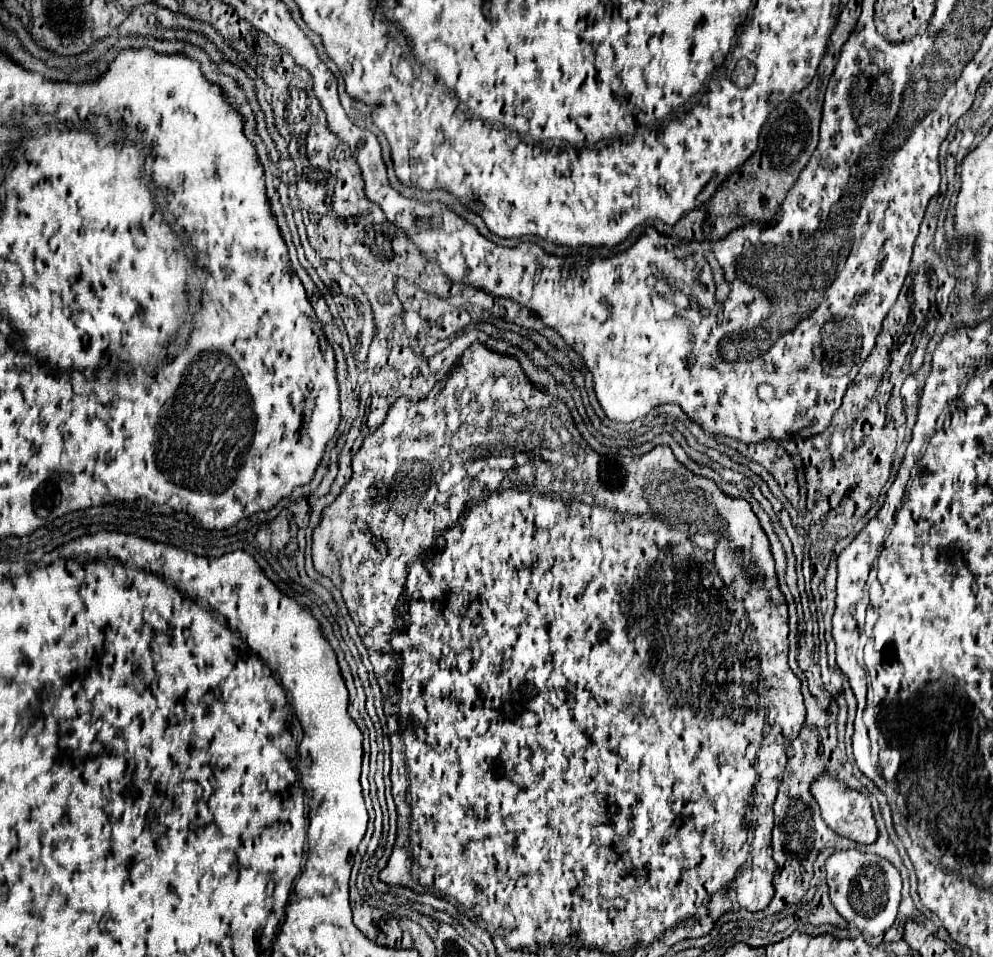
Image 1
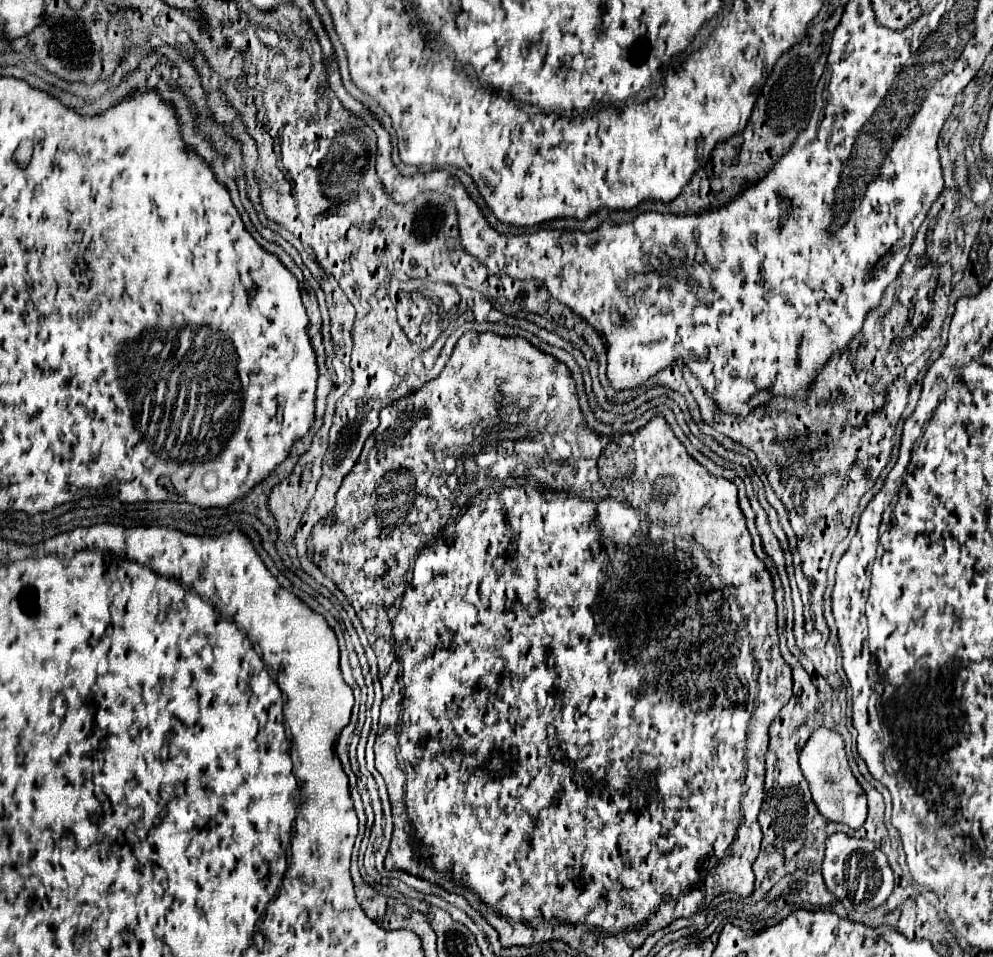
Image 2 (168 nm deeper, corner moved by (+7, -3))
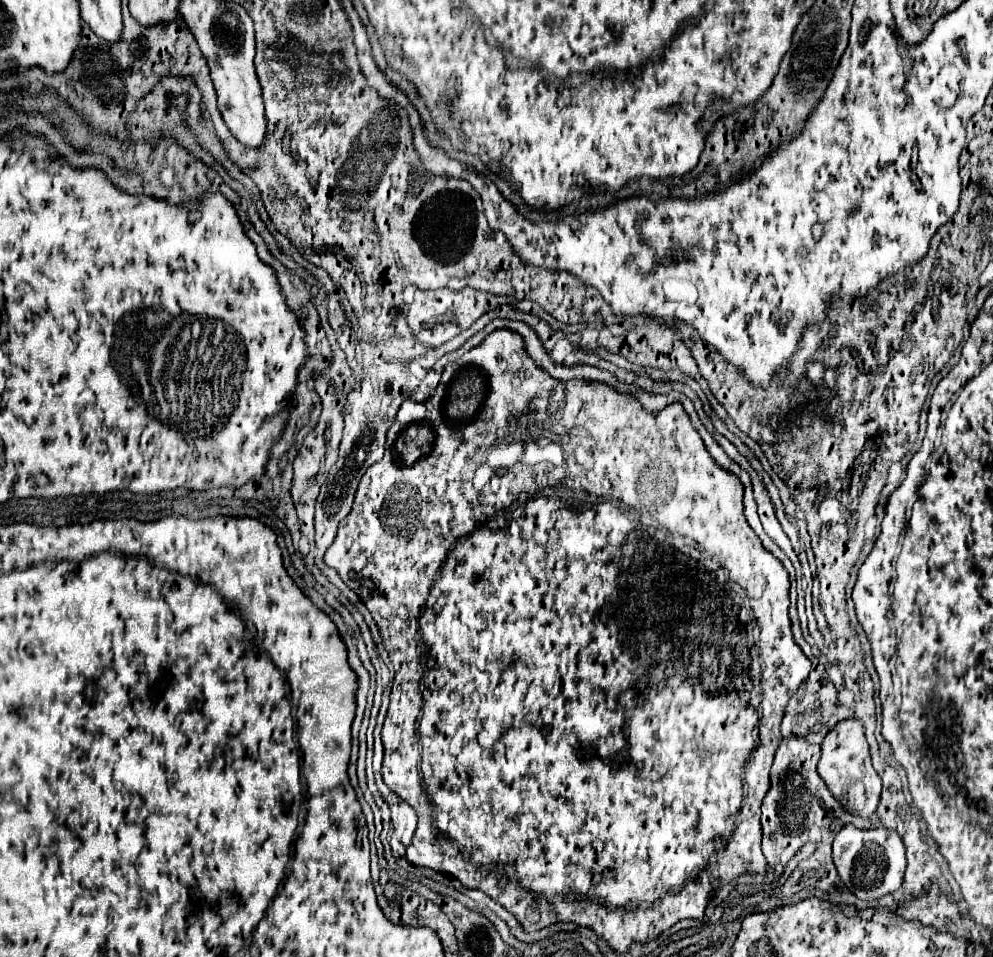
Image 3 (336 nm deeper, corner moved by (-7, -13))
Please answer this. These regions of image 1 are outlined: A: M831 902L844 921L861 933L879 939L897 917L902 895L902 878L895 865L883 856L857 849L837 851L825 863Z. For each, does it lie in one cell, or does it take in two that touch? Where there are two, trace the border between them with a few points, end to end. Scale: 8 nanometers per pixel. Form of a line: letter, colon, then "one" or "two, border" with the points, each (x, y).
A: one

